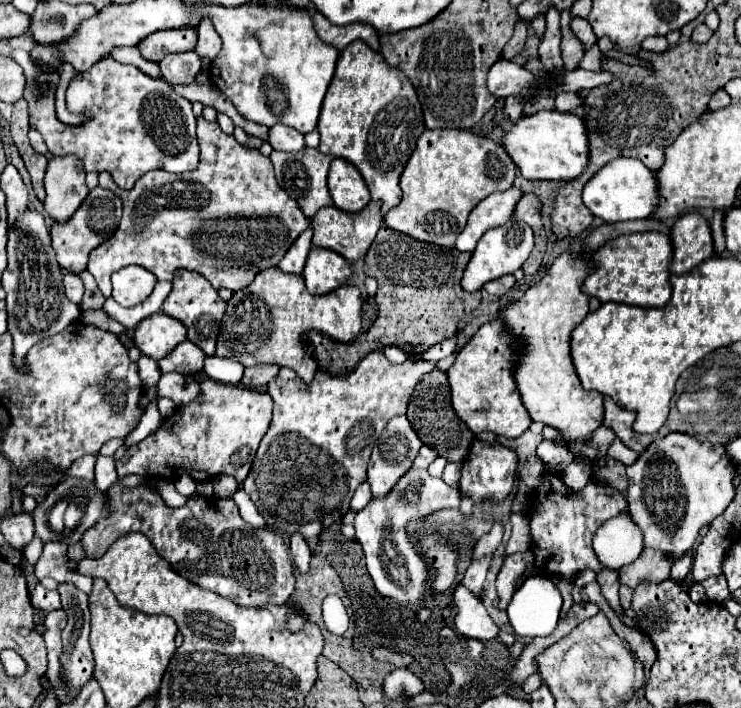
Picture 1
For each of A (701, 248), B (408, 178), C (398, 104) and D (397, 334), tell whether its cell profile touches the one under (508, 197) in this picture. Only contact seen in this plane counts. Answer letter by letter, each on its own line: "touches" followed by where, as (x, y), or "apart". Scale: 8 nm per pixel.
A: apart
B: touches (474, 208)
C: apart
D: touches (461, 250)

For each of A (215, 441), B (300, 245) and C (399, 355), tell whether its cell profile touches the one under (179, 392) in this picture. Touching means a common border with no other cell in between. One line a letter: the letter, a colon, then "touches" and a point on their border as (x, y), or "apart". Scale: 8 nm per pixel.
A: touches (195, 398)
B: apart
C: apart

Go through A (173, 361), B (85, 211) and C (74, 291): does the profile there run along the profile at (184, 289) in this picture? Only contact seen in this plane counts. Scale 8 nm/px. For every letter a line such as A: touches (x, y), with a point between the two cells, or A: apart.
A: touches (198, 346)
B: apart
C: apart

